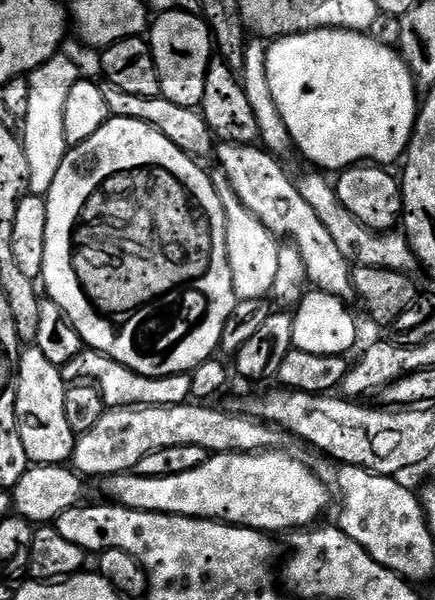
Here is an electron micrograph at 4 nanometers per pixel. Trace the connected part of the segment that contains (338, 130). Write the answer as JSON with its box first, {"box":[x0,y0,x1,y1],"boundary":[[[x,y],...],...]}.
{"box":[267,28,418,172],"boundary":[[[329,28],[275,39],[267,52],[270,96],[274,96],[274,104],[286,120],[293,147],[316,165],[313,167],[339,172],[357,164],[392,164],[388,162],[405,157],[416,126],[418,83],[399,49],[378,44],[378,40],[359,30]]]}

